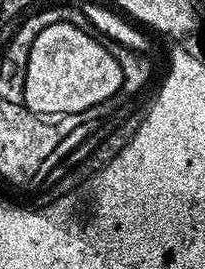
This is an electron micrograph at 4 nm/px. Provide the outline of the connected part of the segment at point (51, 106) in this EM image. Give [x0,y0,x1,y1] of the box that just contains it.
[22,23,122,117]

